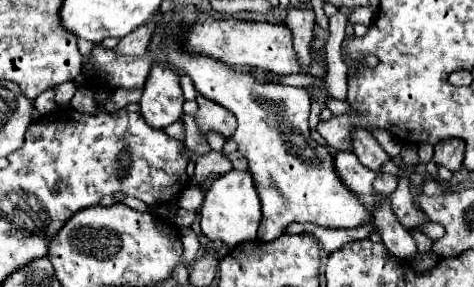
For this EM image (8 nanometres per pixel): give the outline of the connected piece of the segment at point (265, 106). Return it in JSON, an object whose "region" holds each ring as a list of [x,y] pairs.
{"region":[[[172,17],[162,33],[170,65],[186,73],[200,95],[226,107],[238,119],[234,141],[238,143],[238,151],[248,159],[248,171],[254,177],[264,211],[258,229],[260,241],[278,239],[294,221],[316,223],[328,229],[350,229],[370,223],[368,207],[346,191],[332,167],[332,155],[310,135],[310,93],[306,89],[260,83],[250,73],[236,71],[224,61],[186,51],[182,47],[182,37],[184,23]]]}

